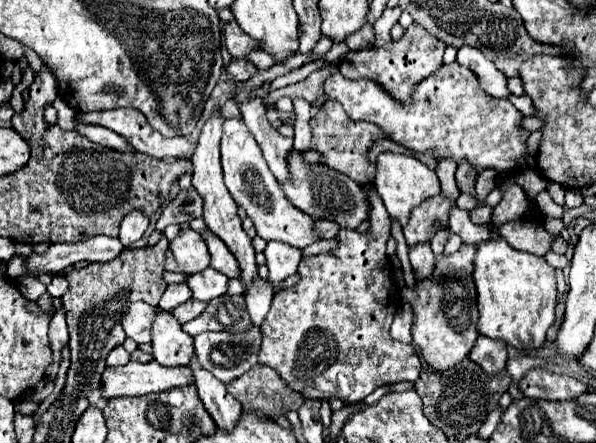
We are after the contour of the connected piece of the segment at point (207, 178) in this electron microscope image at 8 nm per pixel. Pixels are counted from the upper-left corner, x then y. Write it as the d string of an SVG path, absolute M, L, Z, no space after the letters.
M214 114L202 128L196 150L190 158L192 166L194 166L194 178L192 184L194 188L200 192L200 196L204 198L204 222L206 226L220 236L220 240L230 248L230 252L236 256L240 268L242 268L242 282L246 282L246 286L252 284L252 278L256 276L256 260L254 260L254 248L252 248L252 240L246 236L246 232L242 230L242 220L236 212L236 202L232 200L228 188L224 186L222 180L222 166L220 166L220 138L222 138L222 122L224 118L220 114Z

